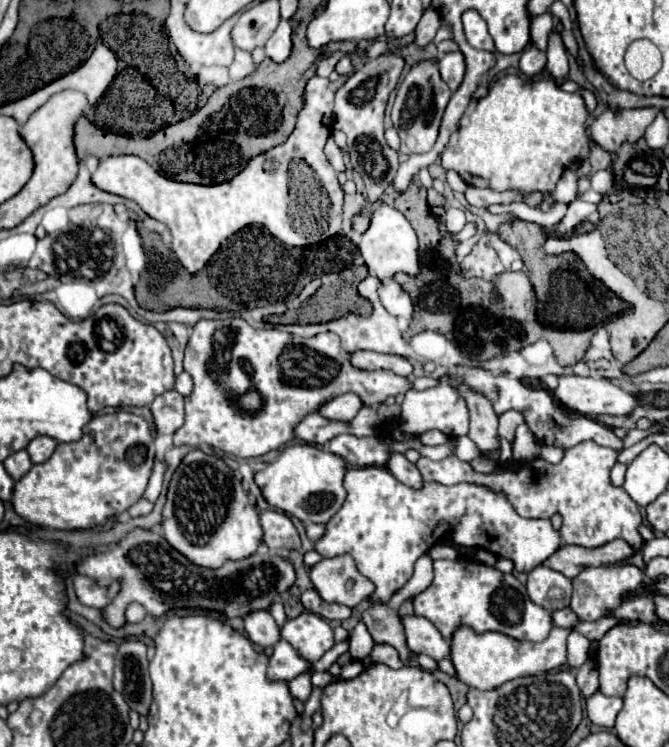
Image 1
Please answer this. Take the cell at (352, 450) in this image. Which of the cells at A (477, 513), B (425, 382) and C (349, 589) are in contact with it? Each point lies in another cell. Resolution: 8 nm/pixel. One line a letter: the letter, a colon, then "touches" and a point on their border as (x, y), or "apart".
A: touches (367, 465)
B: apart
C: apart

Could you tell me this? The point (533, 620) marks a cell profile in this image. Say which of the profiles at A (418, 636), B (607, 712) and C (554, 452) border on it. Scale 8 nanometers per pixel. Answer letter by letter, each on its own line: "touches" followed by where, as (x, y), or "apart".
A: touches (432, 625)
B: apart
C: apart

